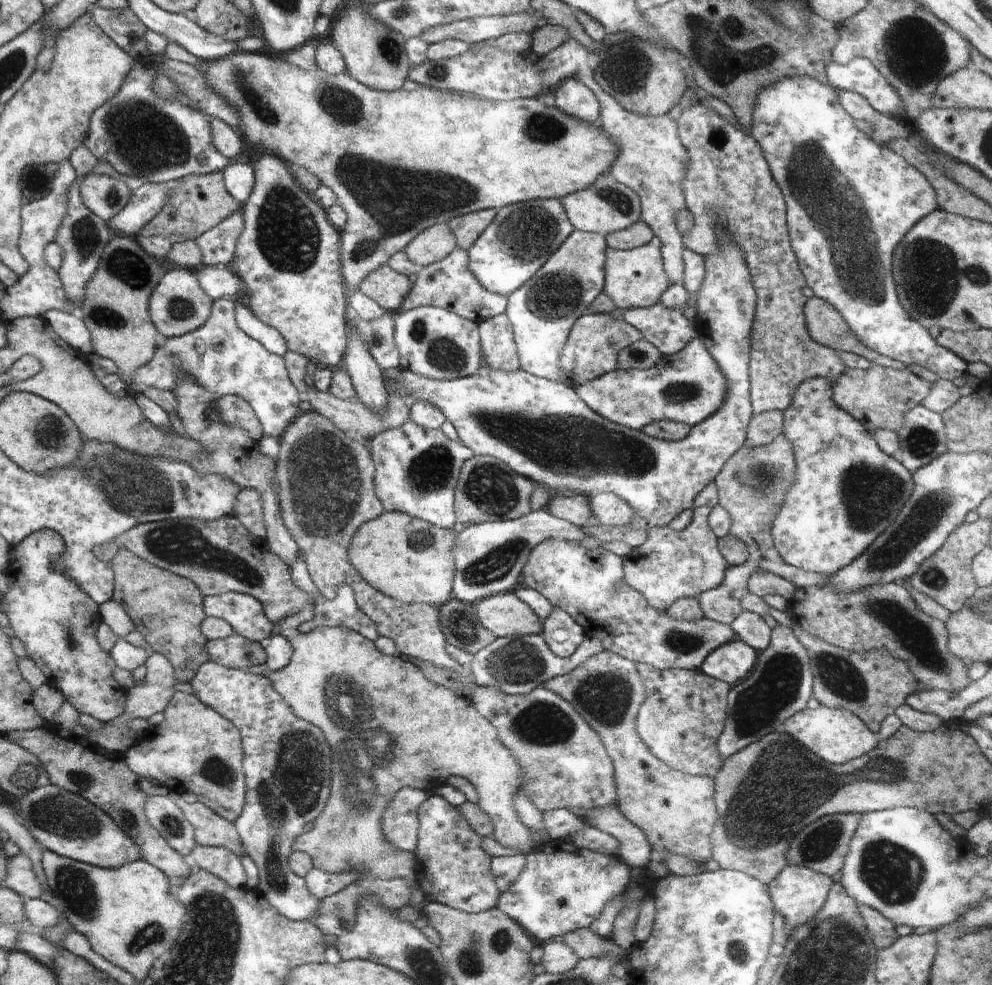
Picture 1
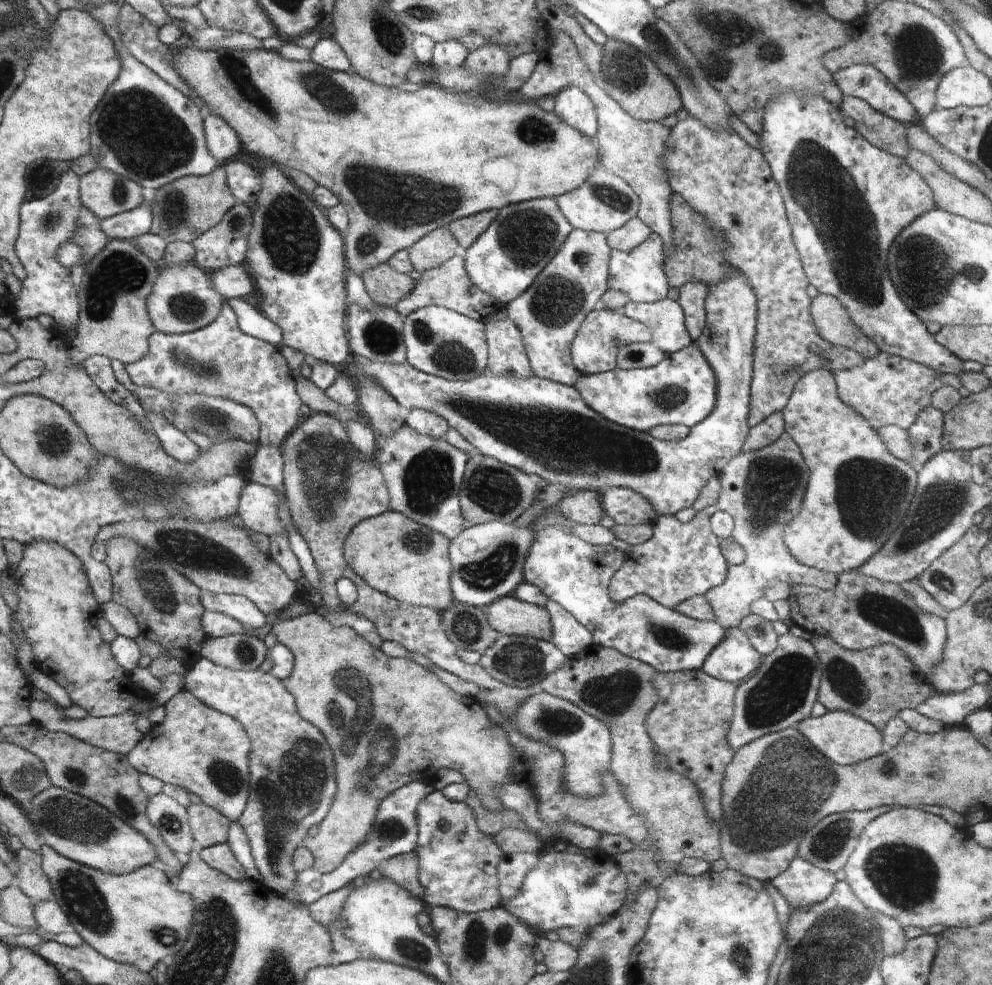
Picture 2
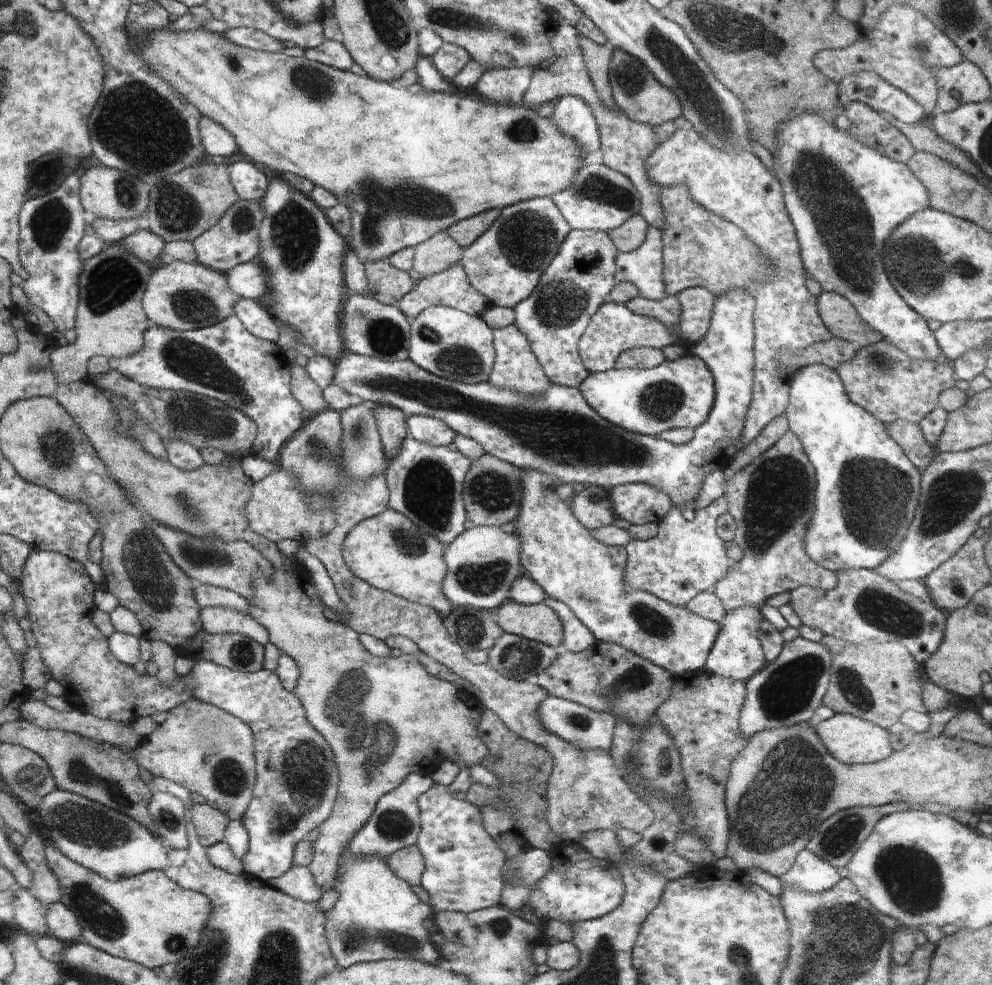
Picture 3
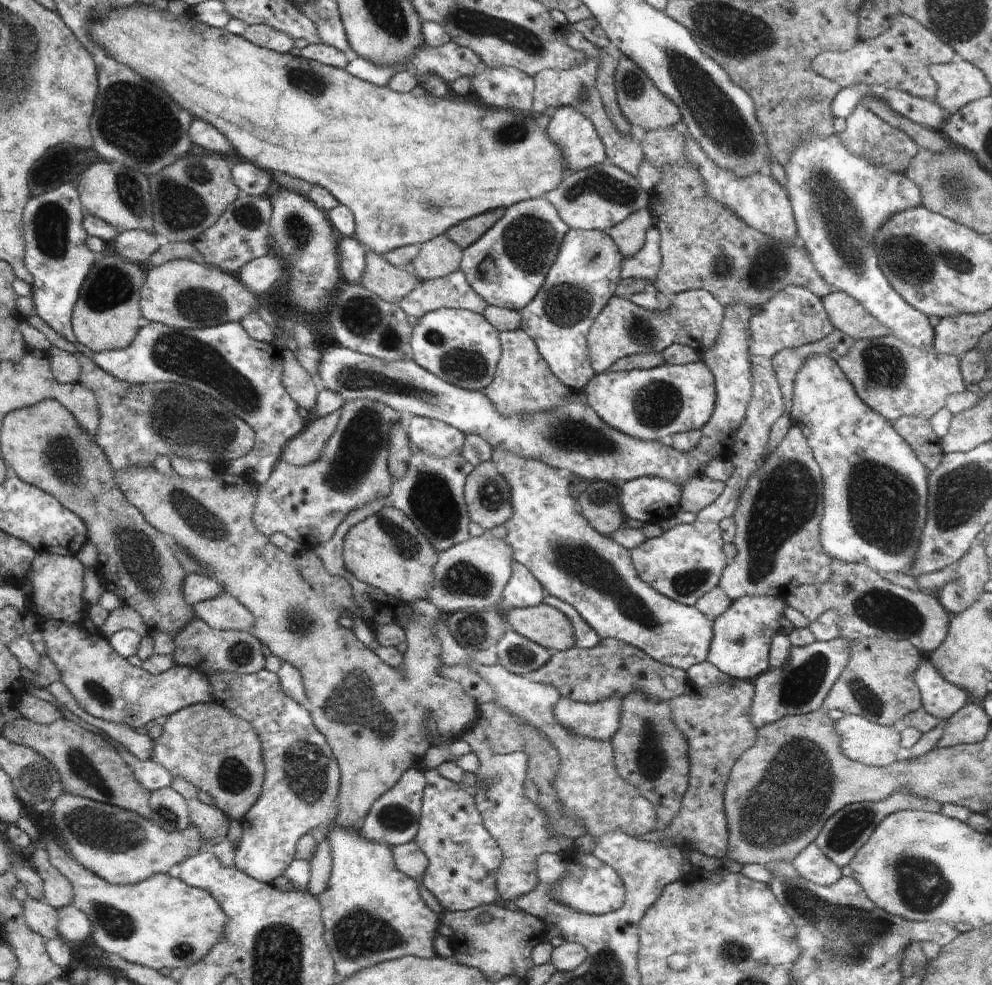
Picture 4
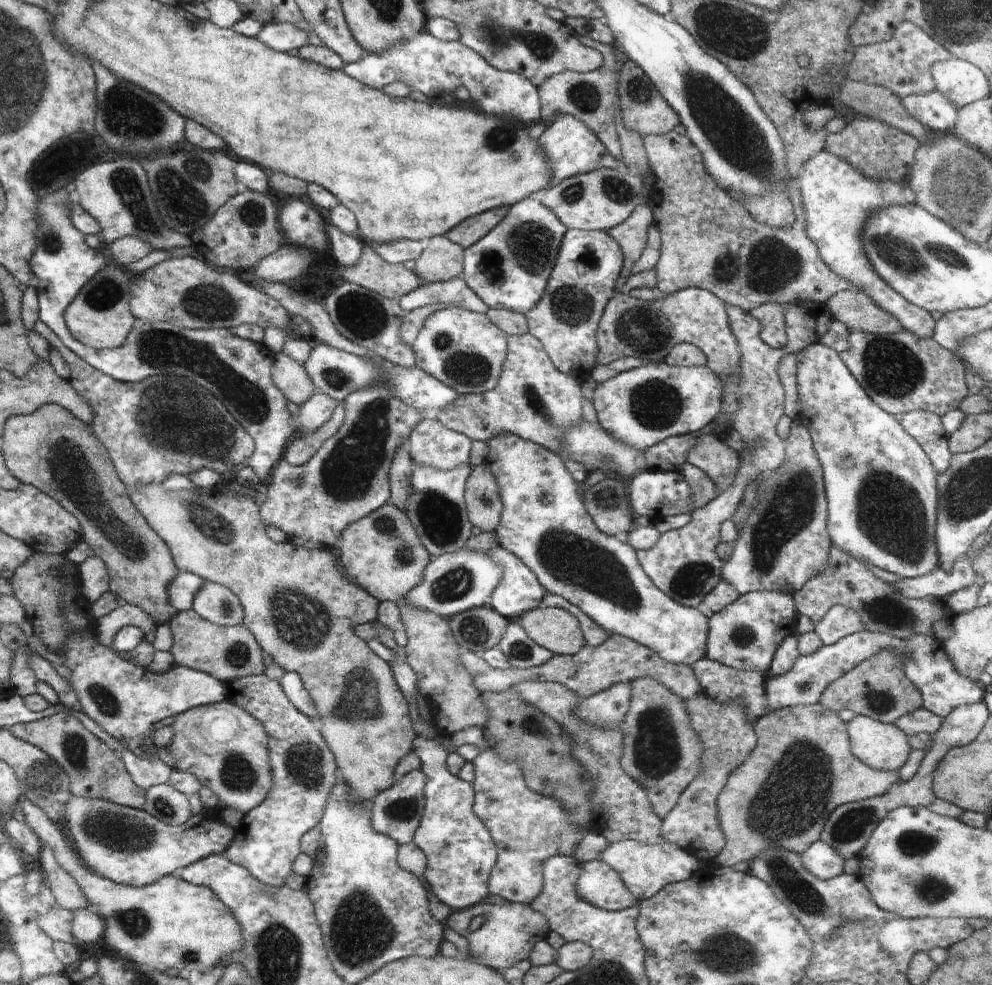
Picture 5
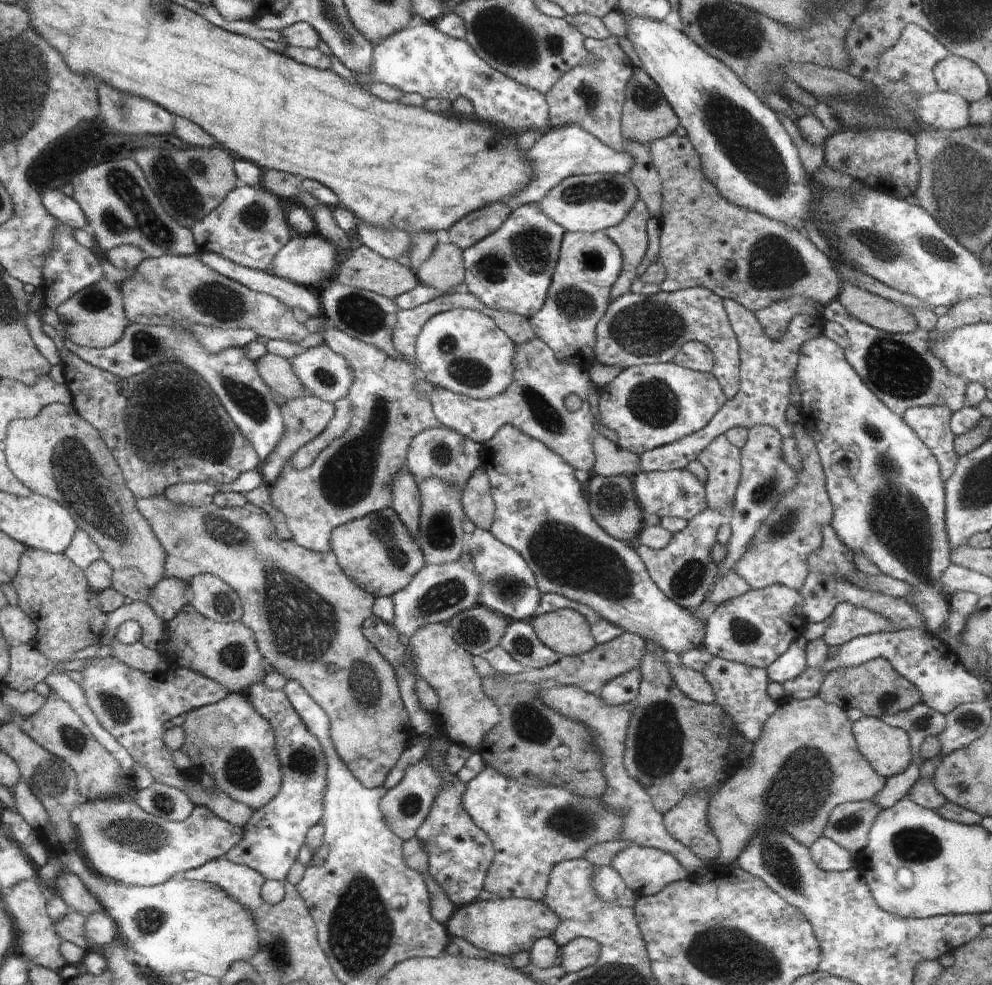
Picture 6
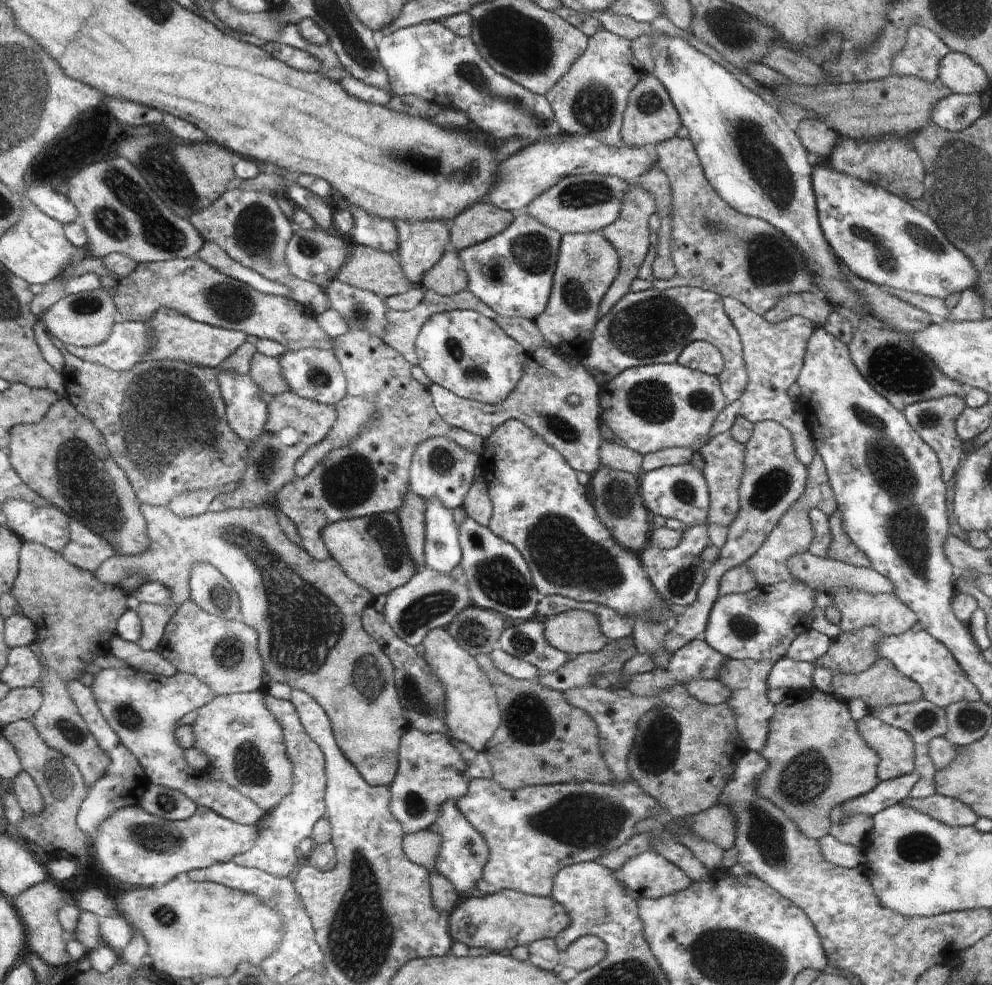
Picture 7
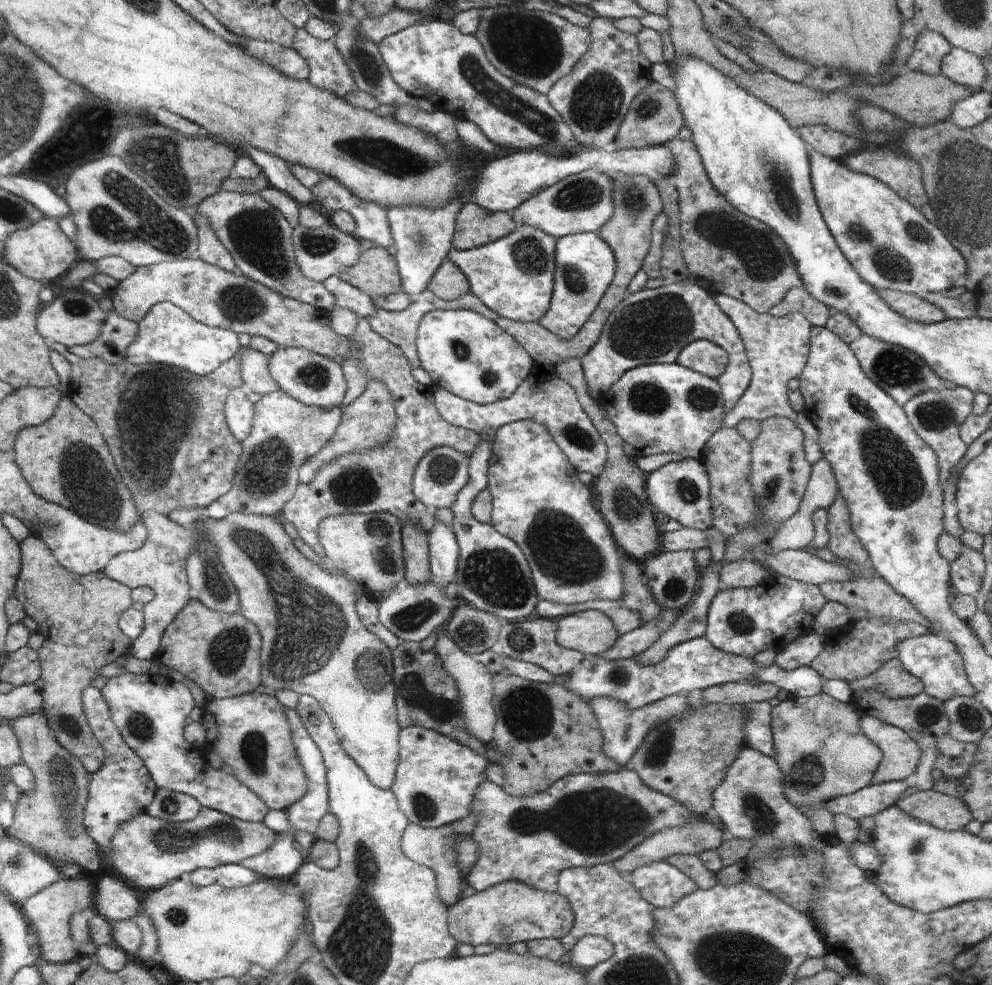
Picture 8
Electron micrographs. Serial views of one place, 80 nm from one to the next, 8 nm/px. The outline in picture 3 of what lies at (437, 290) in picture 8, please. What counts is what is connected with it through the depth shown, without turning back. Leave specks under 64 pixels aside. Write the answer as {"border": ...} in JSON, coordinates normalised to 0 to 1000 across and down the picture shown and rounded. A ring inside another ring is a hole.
{"border":[[[444,235],[438,241],[418,250],[416,273],[427,280],[439,279],[465,266],[468,253]]]}

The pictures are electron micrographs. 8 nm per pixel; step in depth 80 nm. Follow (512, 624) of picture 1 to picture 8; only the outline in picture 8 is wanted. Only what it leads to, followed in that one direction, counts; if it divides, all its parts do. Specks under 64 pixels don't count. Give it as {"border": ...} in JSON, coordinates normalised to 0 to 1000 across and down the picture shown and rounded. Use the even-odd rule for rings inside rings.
{"border":[[[591,618],[561,628],[564,655],[601,667],[621,654],[626,642],[604,619]]]}

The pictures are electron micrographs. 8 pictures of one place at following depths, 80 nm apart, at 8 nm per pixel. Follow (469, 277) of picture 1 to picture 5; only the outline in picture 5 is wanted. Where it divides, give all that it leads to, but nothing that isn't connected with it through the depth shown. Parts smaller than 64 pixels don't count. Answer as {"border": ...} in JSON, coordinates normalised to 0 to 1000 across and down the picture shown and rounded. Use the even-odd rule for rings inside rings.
{"border":[[[466,281],[448,287],[427,287],[427,290],[403,302],[401,308],[407,318],[442,308],[452,312],[468,312],[481,318],[489,318],[493,314],[491,309],[472,292]]]}

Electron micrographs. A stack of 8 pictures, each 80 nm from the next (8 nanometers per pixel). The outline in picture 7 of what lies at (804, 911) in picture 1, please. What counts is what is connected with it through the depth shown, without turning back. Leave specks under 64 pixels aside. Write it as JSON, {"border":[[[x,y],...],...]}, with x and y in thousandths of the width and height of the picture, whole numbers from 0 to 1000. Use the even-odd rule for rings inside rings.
{"border":[[[831,849],[825,853],[829,869],[839,875],[841,879],[847,881],[870,881],[873,875],[873,866],[868,864],[868,861],[863,861],[859,857],[849,857],[845,855],[841,849]]]}

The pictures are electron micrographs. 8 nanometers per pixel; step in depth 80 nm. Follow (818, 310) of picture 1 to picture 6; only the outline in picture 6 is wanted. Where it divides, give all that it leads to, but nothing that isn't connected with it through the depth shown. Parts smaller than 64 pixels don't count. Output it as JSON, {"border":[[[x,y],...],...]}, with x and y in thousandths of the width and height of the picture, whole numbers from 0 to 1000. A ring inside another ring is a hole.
{"border":[[[853,283],[845,305],[869,327],[898,338],[916,338],[924,333],[921,320],[908,309],[879,298]]]}

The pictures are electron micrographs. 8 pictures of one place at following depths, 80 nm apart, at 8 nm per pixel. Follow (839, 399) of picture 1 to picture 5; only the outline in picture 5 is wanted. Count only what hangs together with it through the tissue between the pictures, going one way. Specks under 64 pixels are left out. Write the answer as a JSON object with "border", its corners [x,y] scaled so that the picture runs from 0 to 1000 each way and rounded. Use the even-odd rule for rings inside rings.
{"border":[[[865,334],[857,337],[855,349],[846,362],[871,398],[902,423],[922,416],[951,421],[966,415],[977,400],[968,363],[946,350],[941,342],[927,343],[915,334],[892,340]]]}

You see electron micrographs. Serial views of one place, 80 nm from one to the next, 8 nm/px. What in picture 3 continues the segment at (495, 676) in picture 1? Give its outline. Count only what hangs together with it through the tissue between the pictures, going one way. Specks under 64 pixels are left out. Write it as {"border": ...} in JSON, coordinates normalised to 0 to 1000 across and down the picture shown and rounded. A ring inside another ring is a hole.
{"border":[[[507,643],[493,660],[492,674],[507,687],[530,691],[550,680],[564,663],[565,658]]]}

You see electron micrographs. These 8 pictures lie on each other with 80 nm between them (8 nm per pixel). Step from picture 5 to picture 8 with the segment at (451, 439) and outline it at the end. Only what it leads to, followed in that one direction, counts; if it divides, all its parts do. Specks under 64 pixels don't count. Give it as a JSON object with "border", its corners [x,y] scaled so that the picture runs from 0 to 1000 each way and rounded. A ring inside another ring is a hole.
{"border":[[[440,453],[433,459],[427,461],[427,464],[421,473],[419,473],[415,493],[417,494],[418,505],[424,511],[435,516],[454,516],[456,510],[460,508],[460,502],[472,491],[474,487],[474,477],[472,477],[473,465],[464,461],[462,457],[454,453]]]}

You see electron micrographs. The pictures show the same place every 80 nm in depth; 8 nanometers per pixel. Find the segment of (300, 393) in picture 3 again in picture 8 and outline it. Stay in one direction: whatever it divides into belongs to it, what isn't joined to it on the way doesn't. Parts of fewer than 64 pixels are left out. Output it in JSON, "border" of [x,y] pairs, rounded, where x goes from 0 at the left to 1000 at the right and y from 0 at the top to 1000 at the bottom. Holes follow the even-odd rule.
{"border":[[[251,353],[242,359],[242,372],[245,372],[245,394],[258,400],[270,401],[282,396],[280,388],[274,384],[270,374],[270,362]]]}

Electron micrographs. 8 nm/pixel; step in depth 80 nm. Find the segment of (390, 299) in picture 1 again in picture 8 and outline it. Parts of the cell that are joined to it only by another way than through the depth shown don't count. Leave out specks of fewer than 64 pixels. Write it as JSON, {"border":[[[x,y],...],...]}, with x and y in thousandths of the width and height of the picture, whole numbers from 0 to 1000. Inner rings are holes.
{"border":[[[376,251],[363,256],[362,266],[341,278],[341,282],[369,296],[375,304],[403,297],[406,283],[399,268],[389,253]]]}

